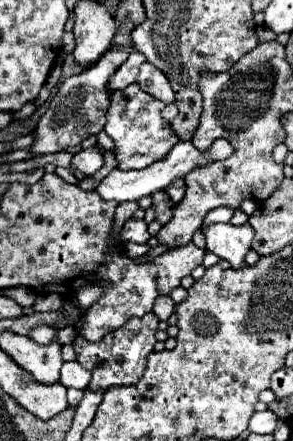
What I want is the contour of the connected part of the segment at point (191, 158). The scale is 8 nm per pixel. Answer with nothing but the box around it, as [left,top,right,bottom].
[95,138,235,204]

